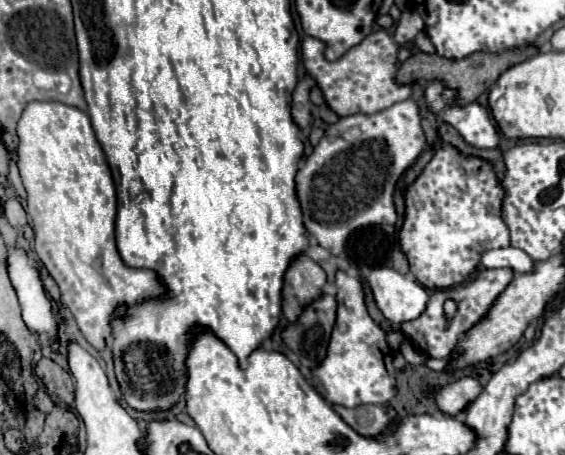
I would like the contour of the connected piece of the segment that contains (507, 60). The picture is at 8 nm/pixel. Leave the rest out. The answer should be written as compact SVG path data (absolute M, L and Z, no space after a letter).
M533 43L531 45L525 45L525 47L517 47L517 49L507 49L503 53L489 53L489 51L479 51L479 53L471 53L469 57L463 57L463 59L445 59L437 53L423 53L423 51L417 51L413 57L409 57L405 63L401 63L399 71L397 71L397 81L399 83L411 83L419 77L423 79L441 79L441 81L447 81L447 85L451 85L453 89L459 89L459 97L463 97L463 101L475 101L483 91L487 91L495 81L497 77L507 71L509 67L517 65L517 63L523 63L529 59L529 55L537 55L539 53L539 47L535 47Z

